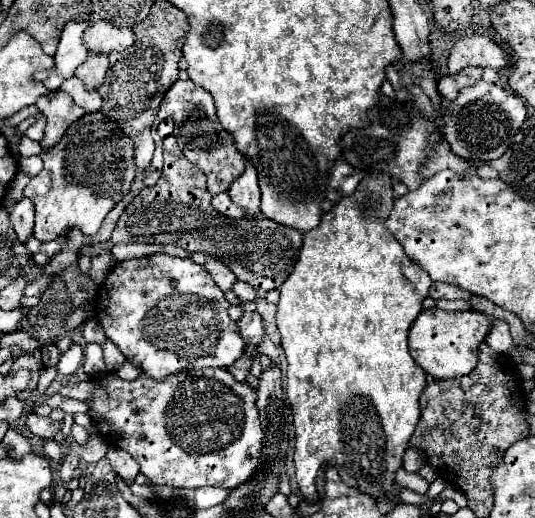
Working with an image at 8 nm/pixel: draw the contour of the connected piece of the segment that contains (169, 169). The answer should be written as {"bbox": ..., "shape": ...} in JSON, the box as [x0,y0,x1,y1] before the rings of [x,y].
{"bbox":[79,118,303,292],"shape":[[[167,118],[167,122],[159,124],[165,166],[157,184],[143,188],[141,194],[135,196],[135,200],[125,208],[111,240],[95,246],[85,246],[79,254],[93,258],[105,254],[117,242],[175,244],[189,252],[205,252],[213,258],[219,258],[239,280],[251,284],[255,290],[269,292],[279,288],[295,266],[303,232],[281,226],[267,218],[233,220],[219,214],[211,206],[211,194],[207,190],[205,174],[193,162],[187,162],[187,158],[183,158],[183,152],[179,150],[173,136],[173,126],[173,118]]]}

